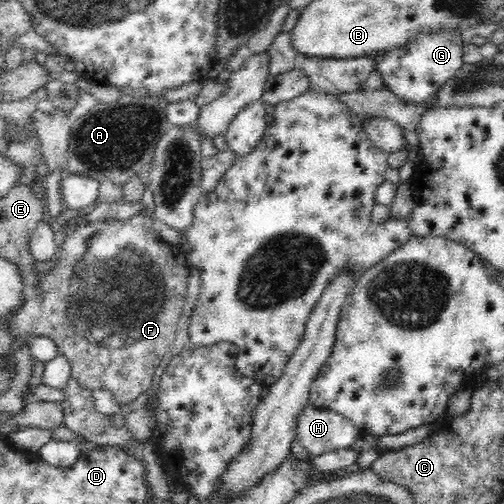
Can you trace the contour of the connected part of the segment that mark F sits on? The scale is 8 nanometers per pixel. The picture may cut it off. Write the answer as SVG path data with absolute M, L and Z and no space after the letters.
M142 213L133 215L127 220L104 219L102 222L90 222L90 224L80 224L80 226L64 226L66 238L64 244L59 248L58 264L46 274L44 284L40 289L22 306L11 318L11 328L17 336L22 338L32 335L47 336L51 338L62 354L71 365L71 378L81 382L82 386L90 390L104 389L113 393L117 406L127 407L134 402L140 394L147 392L154 382L156 369L162 364L164 354L169 353L169 349L176 342L176 326L180 322L180 314L184 314L184 302L188 290L188 277L190 275L189 263L183 250L178 246L166 244L161 240L152 228L151 219L144 217Z

